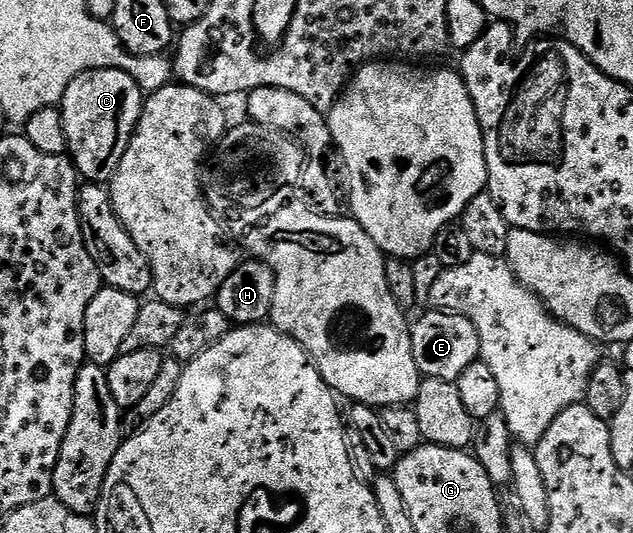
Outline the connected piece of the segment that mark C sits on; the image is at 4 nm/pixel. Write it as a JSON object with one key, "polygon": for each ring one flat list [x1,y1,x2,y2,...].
{"polygon":[[92,69,78,75,70,87,66,87,58,108,64,120,67,152,77,174,85,182,111,182,120,160,126,154,127,145,140,122,142,108,140,82,132,76,131,72,123,69]]}

